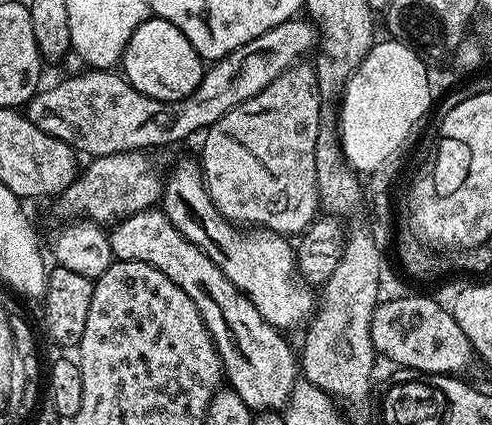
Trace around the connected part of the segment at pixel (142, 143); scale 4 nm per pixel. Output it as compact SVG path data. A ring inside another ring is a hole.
M294 18L292 20L287 20L279 26L275 26L271 30L267 30L263 34L259 34L259 38L251 38L251 42L247 42L243 46L239 46L239 50L231 50L231 54L227 54L223 59L220 60L220 67L225 67L225 69L220 69L219 72L221 76L222 91L215 93L213 89L215 86L214 75L205 74L201 77L201 87L195 89L191 96L186 96L183 100L156 100L150 96L145 96L142 92L136 92L136 90L128 84L128 81L125 79L124 75L118 74L113 70L85 70L85 73L83 73L82 76L73 76L70 78L70 80L61 80L57 85L54 86L54 88L49 88L46 90L46 92L44 92L44 90L38 91L27 105L27 116L30 118L30 120L37 124L39 130L45 131L48 135L54 136L55 139L61 140L63 143L69 144L70 147L76 150L78 153L86 152L86 157L89 158L113 155L116 152L139 152L142 150L155 150L153 148L161 148L164 146L164 144L177 144L180 142L180 140L185 140L188 138L188 136L195 135L197 131L200 133L202 130L207 130L216 120L223 118L235 106L239 106L243 102L247 102L247 98L251 98L255 94L259 94L263 91L263 89L265 89L265 87L268 86L268 84L275 82L275 78L279 78L283 73L290 71L290 69L296 65L293 63L295 63L296 60L299 59L300 56L312 46L312 44L314 47L314 45L318 43L318 40L319 33L312 20L308 18Z

